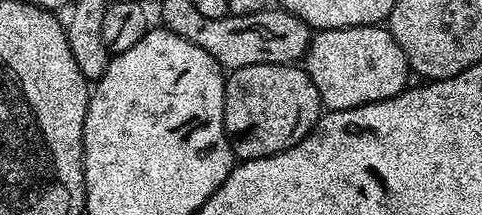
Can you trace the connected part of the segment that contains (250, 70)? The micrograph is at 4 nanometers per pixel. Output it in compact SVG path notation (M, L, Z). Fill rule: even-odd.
M250 64L227 75L224 83L224 130L237 159L265 158L290 149L317 126L322 103L308 71L296 64Z

